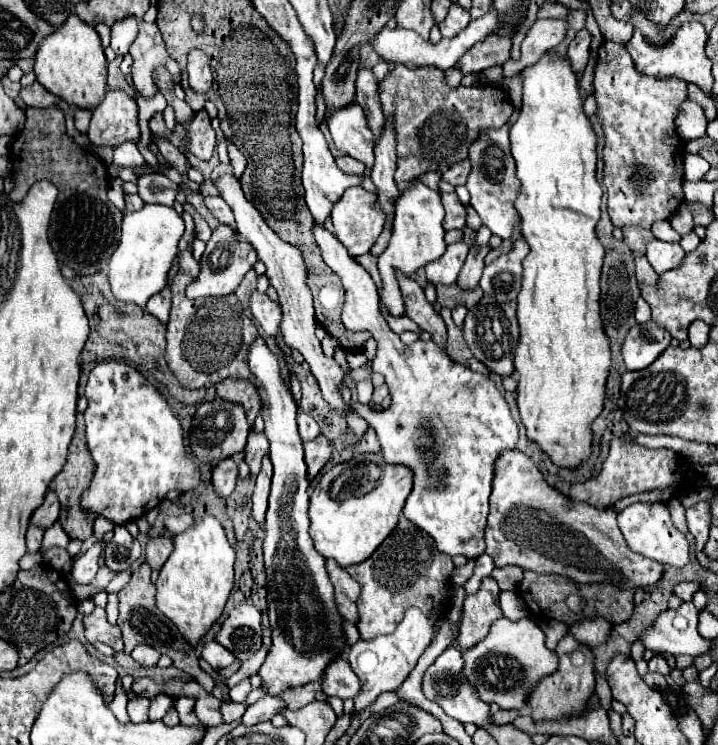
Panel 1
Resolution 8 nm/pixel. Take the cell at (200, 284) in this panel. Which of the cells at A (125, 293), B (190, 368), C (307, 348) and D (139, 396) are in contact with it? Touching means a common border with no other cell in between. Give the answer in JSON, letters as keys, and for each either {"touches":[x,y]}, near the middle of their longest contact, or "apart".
{"A":"apart","B":{"touches":[205,295]},"C":{"touches":[248,243]},"D":"apart"}

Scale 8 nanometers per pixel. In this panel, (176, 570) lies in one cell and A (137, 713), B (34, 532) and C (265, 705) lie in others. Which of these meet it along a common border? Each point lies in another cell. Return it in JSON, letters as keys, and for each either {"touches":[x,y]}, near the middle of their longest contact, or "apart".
{"A":"apart","B":"apart","C":"apart"}

